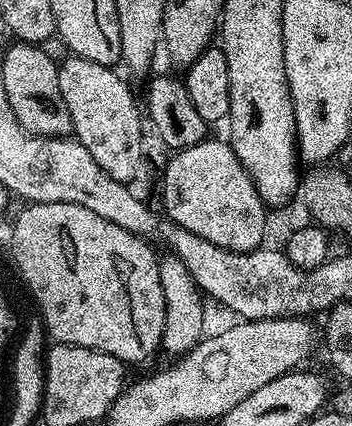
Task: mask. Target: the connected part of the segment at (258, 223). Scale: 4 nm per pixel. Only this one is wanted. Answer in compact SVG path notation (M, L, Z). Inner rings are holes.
M208 139L193 147L178 150L172 157L175 158L168 163L163 173L163 205L167 208L166 216L170 220L182 229L193 231L193 235L201 235L201 239L209 239L209 243L217 243L217 247L225 247L225 251L248 253L264 244L268 206L263 204L253 179L245 167L241 167L241 159L237 159L226 140Z

